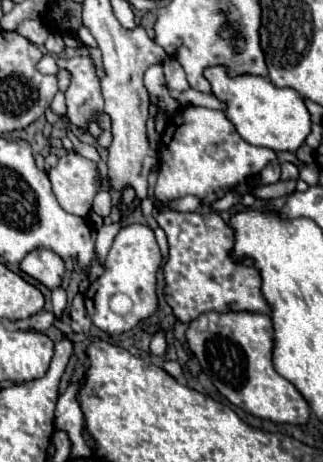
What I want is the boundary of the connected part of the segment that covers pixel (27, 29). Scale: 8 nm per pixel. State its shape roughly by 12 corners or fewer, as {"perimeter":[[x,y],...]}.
{"perimeter":[[22,21],[16,31],[42,47],[48,39],[38,21]]}

